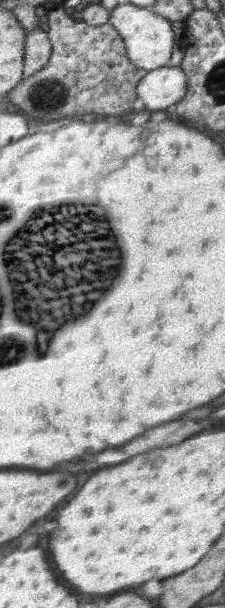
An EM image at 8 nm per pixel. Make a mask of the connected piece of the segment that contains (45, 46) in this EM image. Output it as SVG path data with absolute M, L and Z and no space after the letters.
M35 26L27 30L26 51L24 57L25 79L37 73L49 61L52 54L52 45L48 33Z

